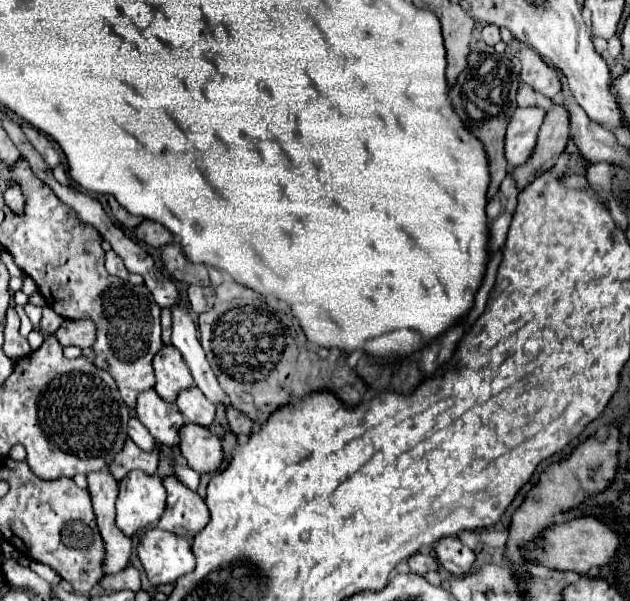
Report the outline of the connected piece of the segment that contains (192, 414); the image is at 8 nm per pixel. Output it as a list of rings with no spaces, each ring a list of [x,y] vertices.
[[[195,386],[181,390],[177,396],[177,406],[181,410],[181,414],[185,416],[187,422],[193,424],[201,424],[201,426],[209,426],[215,418],[215,404],[211,404],[201,390],[197,390]]]

